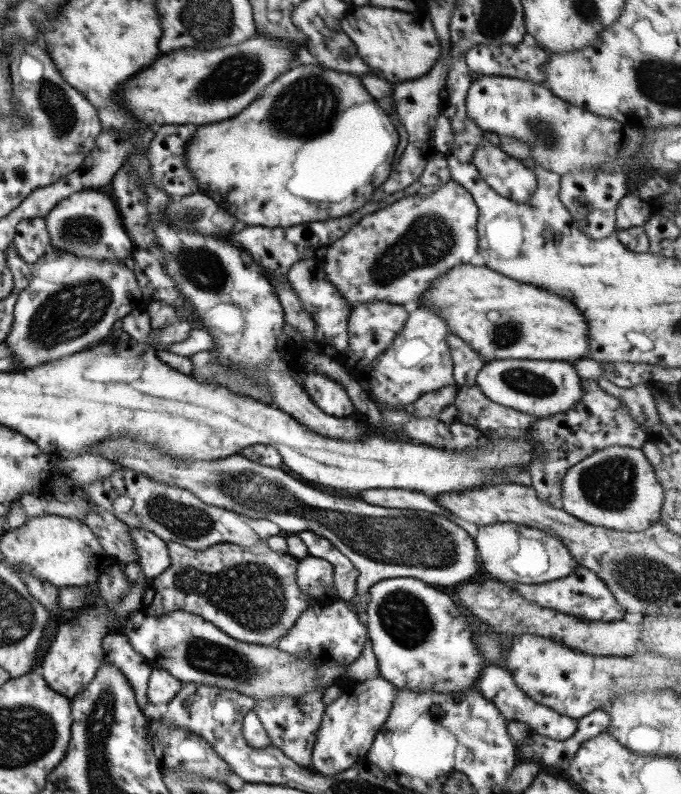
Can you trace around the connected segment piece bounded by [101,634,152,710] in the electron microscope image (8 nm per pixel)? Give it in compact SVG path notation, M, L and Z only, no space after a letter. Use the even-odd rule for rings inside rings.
M123 634L104 636L101 641L101 648L104 654L102 662L109 663L120 670L120 673L132 686L134 698L142 710L147 702L147 681L152 671L149 661L142 654L132 649Z

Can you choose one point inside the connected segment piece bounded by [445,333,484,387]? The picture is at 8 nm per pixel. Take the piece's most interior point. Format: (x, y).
(466, 363)

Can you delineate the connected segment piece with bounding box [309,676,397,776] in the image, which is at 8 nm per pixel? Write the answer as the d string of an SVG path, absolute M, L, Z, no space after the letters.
M381 676L367 679L353 687L352 691L341 693L333 703L324 708L320 725L314 733L309 769L315 774L333 776L365 762L366 752L373 737L389 716L396 696L396 687Z

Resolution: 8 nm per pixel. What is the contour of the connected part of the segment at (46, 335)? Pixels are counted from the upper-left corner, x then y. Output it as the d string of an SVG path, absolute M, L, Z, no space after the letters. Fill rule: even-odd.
M49 249L37 262L30 265L30 271L32 277L28 285L17 295L11 330L2 340L11 350L11 355L15 355L17 359L17 364L11 366L11 371L25 370L61 359L108 339L112 327L132 310L137 309L137 304L144 302L131 265L120 262L120 259L85 258L63 250Z

